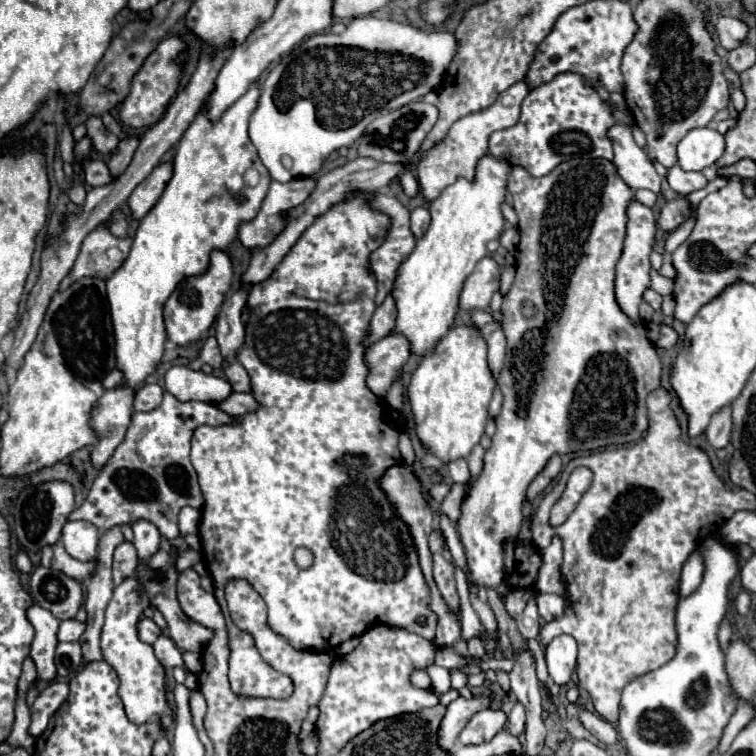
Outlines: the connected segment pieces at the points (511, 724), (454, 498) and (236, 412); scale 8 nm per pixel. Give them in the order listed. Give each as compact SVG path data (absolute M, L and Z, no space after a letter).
M517 702L507 718L507 726L505 726L509 732L513 732L515 736L521 736L521 732L525 730L525 708L521 702Z
M453 484L451 492L445 496L445 500L441 504L441 510L443 510L443 514L449 516L449 520L453 520L453 522L459 520L459 516L461 516L461 502L465 500L467 490L469 490L469 484Z
M231 392L225 400L217 402L217 408L229 416L243 416L245 412L251 412L257 408L257 402L251 394L239 394L239 392Z

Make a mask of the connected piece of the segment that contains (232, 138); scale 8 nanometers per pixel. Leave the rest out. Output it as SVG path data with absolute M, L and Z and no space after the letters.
M253 82L245 96L229 106L217 122L207 118L207 100L203 102L195 120L179 140L173 158L173 176L165 192L143 216L127 260L107 280L115 356L127 386L107 390L93 410L91 424L99 436L99 442L93 446L93 464L97 464L97 468L105 466L125 438L133 414L135 388L155 370L163 356L167 338L163 324L165 300L183 278L205 272L211 250L229 248L237 236L239 222L253 220L267 194L271 176L247 134L247 124L257 108L259 94L259 84Z

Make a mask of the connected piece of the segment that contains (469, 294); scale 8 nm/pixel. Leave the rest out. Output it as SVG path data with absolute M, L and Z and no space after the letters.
M485 256L475 272L465 280L459 308L461 310L485 310L491 302L491 296L499 290L499 276L501 266L495 262L493 256Z

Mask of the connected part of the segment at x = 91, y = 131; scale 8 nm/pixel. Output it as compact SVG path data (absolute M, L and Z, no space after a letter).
M89 116L85 120L85 126L87 126L87 138L91 140L93 148L99 150L101 154L113 154L113 148L117 148L117 136L111 134L99 116Z

